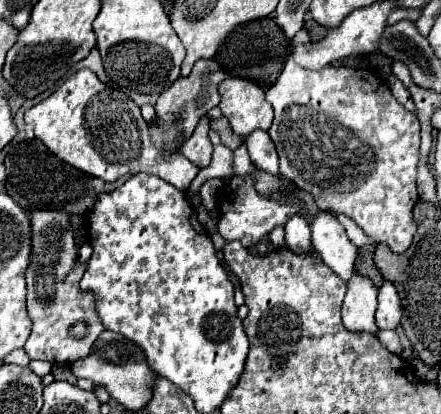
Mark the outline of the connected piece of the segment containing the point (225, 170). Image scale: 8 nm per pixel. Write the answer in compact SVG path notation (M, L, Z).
M219 144L219 146L215 146L215 150L213 150L213 160L211 160L211 164L209 164L207 168L203 168L203 170L195 176L195 180L191 182L189 194L191 194L191 198L195 198L195 196L199 194L201 184L203 184L207 178L231 178L231 176L233 176L233 152L231 152L227 146Z

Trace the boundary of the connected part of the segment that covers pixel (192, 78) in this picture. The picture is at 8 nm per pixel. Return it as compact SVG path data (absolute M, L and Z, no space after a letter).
M197 60L193 66L193 72L185 78L177 78L165 92L161 92L157 104L155 104L155 112L161 118L163 124L169 124L173 120L173 116L181 116L181 124L185 124L185 132L189 132L189 136L193 134L199 118L209 112L211 108L215 108L221 100L217 86L219 82L225 80L225 72L219 66L217 60Z

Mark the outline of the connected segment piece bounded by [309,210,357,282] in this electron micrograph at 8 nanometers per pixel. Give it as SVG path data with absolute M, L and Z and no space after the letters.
M321 210L315 216L311 216L309 228L315 252L319 252L321 260L347 282L355 270L357 246L351 244L343 226L331 212Z

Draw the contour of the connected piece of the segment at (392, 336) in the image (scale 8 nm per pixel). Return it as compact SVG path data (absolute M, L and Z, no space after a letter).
M377 330L377 340L389 350L389 352L395 352L399 354L401 352L401 344L399 344L399 336L395 330Z

